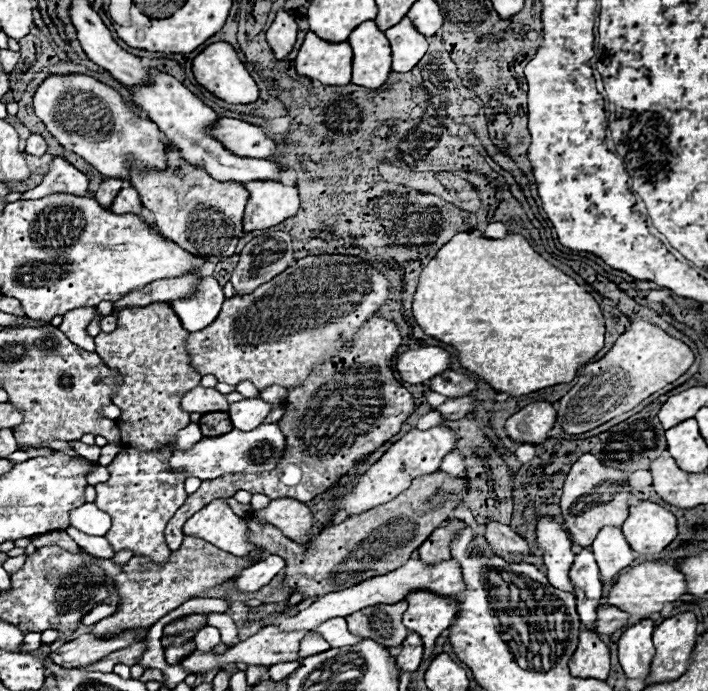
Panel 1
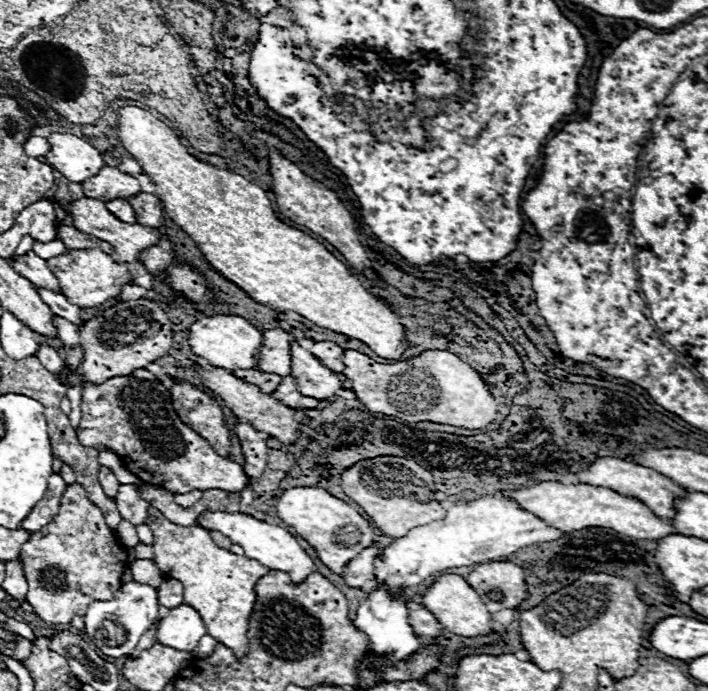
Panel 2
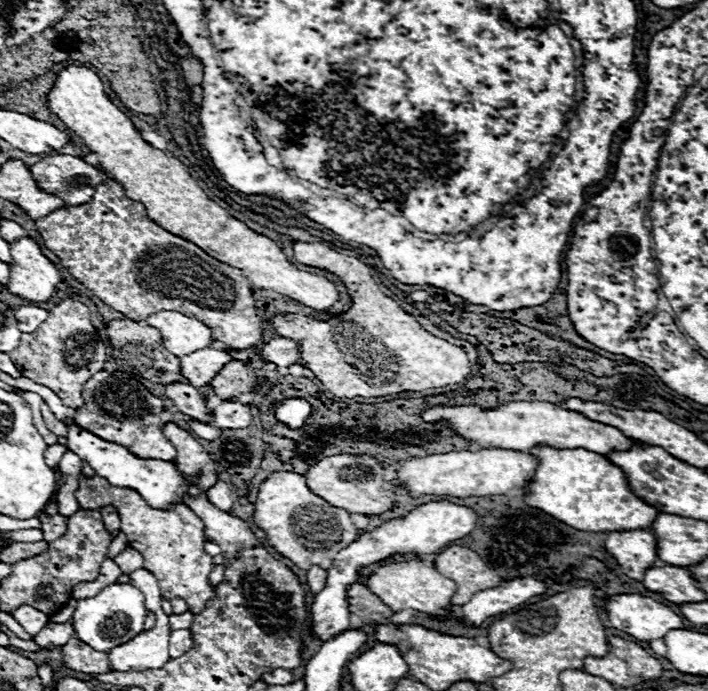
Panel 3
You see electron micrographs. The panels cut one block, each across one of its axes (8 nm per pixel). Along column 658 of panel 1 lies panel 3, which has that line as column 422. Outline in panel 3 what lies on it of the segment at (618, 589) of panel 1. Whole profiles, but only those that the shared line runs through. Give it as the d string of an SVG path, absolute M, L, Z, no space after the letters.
M410 560L410 562L394 562L394 564L386 564L386 566L378 566L366 580L364 584L368 586L368 590L372 594L376 594L388 608L396 610L404 610L404 608L414 608L418 612L426 612L426 614L436 614L440 608L448 606L454 592L456 592L456 584L442 576L440 572L436 572L432 566L426 566L420 560Z

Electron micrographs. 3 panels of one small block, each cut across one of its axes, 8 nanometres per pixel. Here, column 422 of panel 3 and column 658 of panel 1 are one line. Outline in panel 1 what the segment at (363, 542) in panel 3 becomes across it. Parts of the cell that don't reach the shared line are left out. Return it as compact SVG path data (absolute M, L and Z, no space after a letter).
M640 500L636 506L630 506L622 530L628 544L638 554L658 554L678 534L676 516L650 500Z

